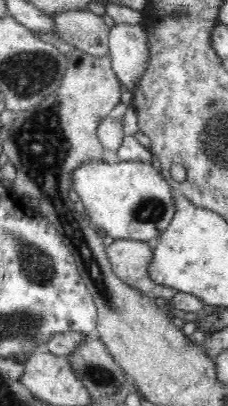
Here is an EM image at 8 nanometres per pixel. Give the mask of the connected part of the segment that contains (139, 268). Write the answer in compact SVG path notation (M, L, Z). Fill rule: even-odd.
M111 239L106 245L106 257L110 260L110 269L122 282L138 290L138 293L155 299L170 299L178 290L160 286L146 273L146 265L150 263L151 242L132 239Z

